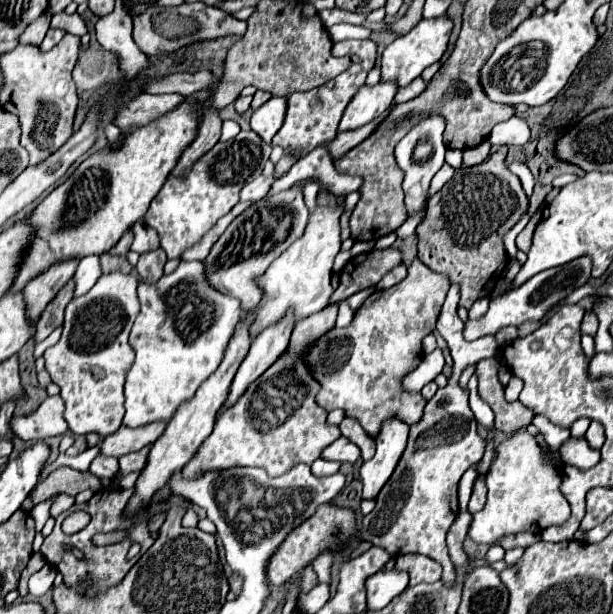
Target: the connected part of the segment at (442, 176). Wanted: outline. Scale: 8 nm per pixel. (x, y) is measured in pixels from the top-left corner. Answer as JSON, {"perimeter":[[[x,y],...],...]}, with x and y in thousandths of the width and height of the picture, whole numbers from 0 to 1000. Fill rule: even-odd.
{"perimeter":[[[723,269],[723,272],[710,282],[710,288],[706,288],[706,295],[701,298],[697,329],[710,311],[716,311],[716,308],[719,308],[719,305],[723,305],[736,288],[739,288],[739,279],[742,279],[742,275],[739,275],[736,269]]]}

